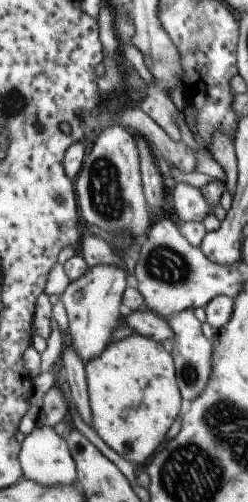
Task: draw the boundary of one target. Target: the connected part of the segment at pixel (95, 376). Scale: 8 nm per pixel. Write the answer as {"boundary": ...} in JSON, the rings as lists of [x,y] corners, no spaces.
{"boundary":[[[132,332],[119,341],[109,343],[97,357],[84,364],[91,426],[103,443],[125,461],[132,465],[147,463],[163,445],[167,429],[179,414],[181,393],[175,381],[171,354],[164,344]]]}

